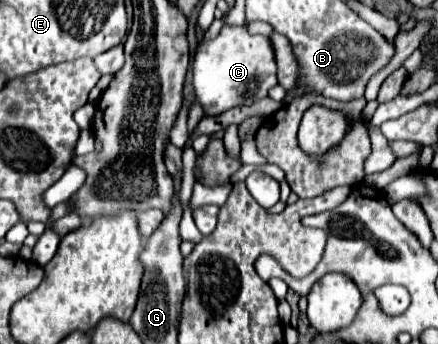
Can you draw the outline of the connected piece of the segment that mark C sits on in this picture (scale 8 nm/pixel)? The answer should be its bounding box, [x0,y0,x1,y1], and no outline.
[193,25,277,115]

